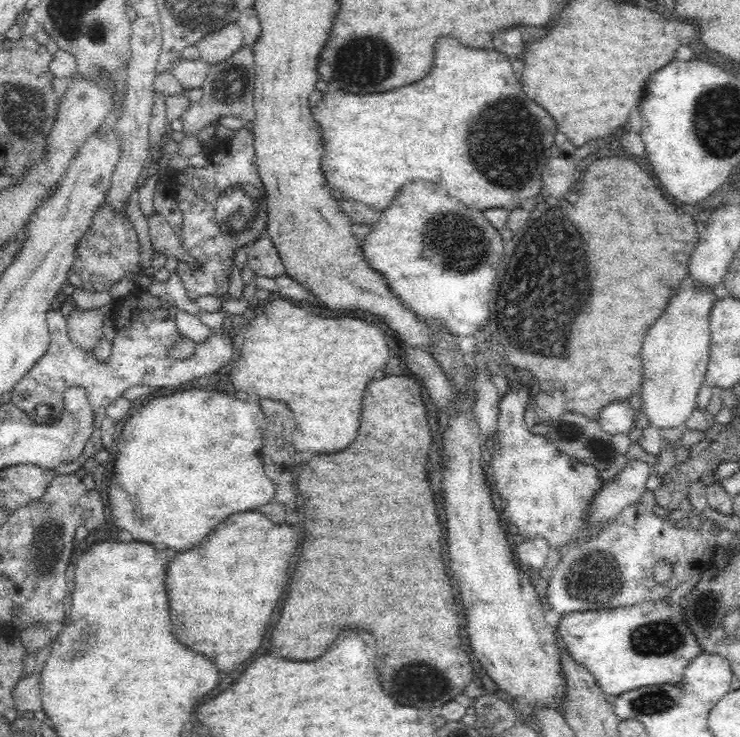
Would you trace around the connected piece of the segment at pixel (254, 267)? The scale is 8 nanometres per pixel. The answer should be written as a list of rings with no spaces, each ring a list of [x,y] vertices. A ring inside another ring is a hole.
[[[263,233],[254,241],[247,250],[247,266],[255,276],[266,276],[266,278],[284,276],[283,262],[268,235]]]

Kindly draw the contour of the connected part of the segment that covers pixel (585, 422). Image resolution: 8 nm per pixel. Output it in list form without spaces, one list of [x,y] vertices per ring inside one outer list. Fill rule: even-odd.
[[[562,414],[545,436],[568,456],[596,466],[599,471],[605,471],[614,464],[617,452],[612,446],[613,437],[600,428],[597,420],[582,414]]]

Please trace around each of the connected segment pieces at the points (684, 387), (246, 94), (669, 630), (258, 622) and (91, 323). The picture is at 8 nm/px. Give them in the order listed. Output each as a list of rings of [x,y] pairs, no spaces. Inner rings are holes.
[[[680,286],[644,338],[644,378],[639,394],[643,400],[641,412],[651,426],[658,429],[684,427],[683,422],[697,408],[699,386],[705,380],[710,358],[711,310],[716,295],[704,286]]]
[[[243,45],[238,52],[222,63],[210,64],[206,80],[201,84],[203,97],[194,102],[190,101],[180,120],[184,125],[186,136],[170,150],[186,159],[198,155],[202,151],[202,144],[198,142],[198,132],[214,121],[228,117],[237,117],[244,124],[253,122],[256,117],[254,109],[255,60],[253,49]]]
[[[665,598],[642,604],[574,612],[564,615],[558,626],[559,644],[566,645],[572,659],[596,677],[605,695],[619,695],[648,684],[679,684],[684,672],[703,650],[688,625],[682,605],[667,604]]]
[[[238,512],[224,520],[200,548],[192,548],[192,552],[178,554],[170,566],[166,576],[166,588],[172,612],[172,624],[176,632],[176,640],[208,656],[218,670],[232,672],[240,668],[262,644],[266,626],[272,620],[276,604],[288,584],[288,568],[294,556],[294,546],[298,548],[298,534],[288,524],[274,524],[262,513]]]
[[[116,301],[102,308],[82,310],[75,308],[67,316],[67,331],[72,343],[84,350],[92,351],[99,340],[104,337],[104,324],[112,320]]]

